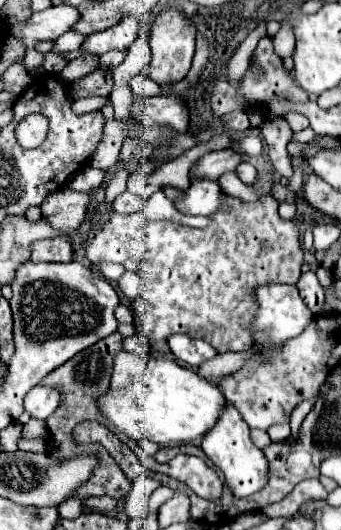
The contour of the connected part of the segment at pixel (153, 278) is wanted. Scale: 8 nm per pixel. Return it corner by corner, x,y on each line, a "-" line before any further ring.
272,173
258,175
254,185
264,191
264,197
256,203
242,203
240,199
226,197
226,209
212,215
212,223
206,229
192,229
172,221
150,221
142,213
120,215
112,209
102,211
94,225
94,239
86,247
86,255
94,265
122,263
126,271
132,271
142,279
142,293
132,303
132,309
140,319
142,335
146,339
160,341
172,333
188,333
208,341
218,353
252,349
252,335
248,331
248,321
256,313
252,289
270,281
296,283
302,265
298,227
292,221
280,219
278,201
270,195
272,179

